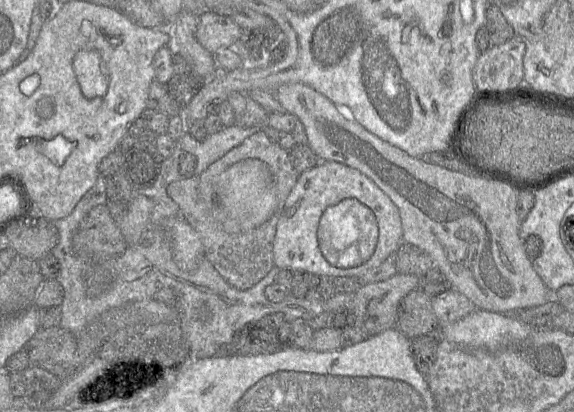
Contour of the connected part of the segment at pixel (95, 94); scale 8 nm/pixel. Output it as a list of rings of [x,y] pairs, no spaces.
[[[91,49],[78,51],[73,70],[82,94],[87,99],[103,98],[108,88],[108,76],[100,55]]]

